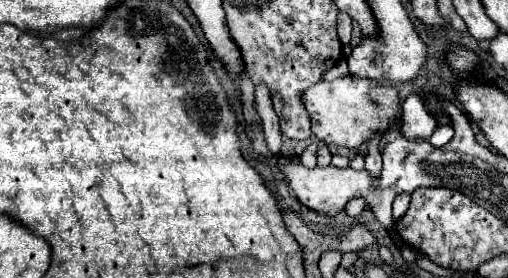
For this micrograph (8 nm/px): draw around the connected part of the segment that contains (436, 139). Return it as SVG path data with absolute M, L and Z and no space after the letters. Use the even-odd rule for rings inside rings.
M439 126L428 141L435 148L441 148L441 146L445 146L451 138L453 138L453 128L451 128L451 126Z

